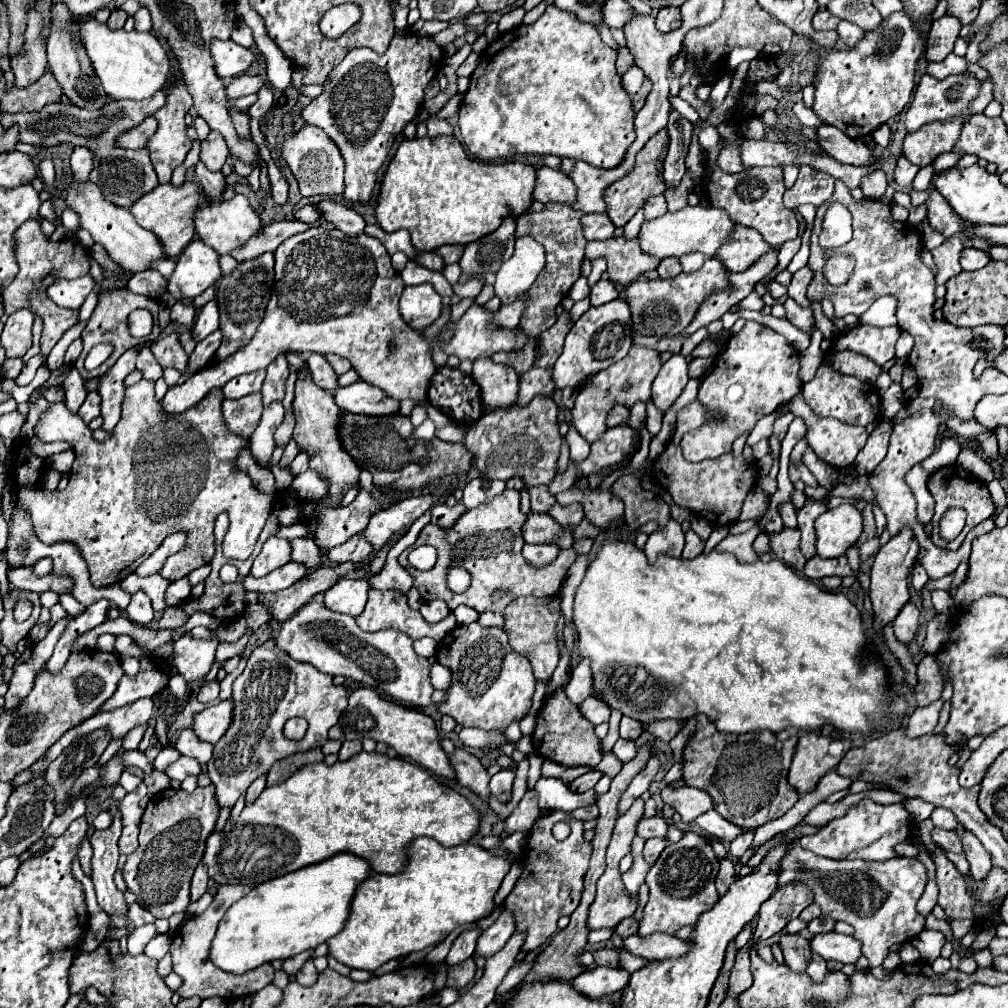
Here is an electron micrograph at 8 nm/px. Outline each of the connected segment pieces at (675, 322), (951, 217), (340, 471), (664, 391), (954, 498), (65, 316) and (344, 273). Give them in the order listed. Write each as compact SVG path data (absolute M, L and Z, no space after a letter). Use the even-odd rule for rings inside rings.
M708 258L704 266L696 272L690 272L690 274L680 272L678 276L668 280L662 280L662 278L634 280L624 290L624 300L628 302L632 312L632 342L636 346L654 348L658 340L680 334L692 322L704 298L726 286L728 286L728 272L722 266L722 262L716 258Z
M930 188L926 208L928 208L928 222L944 236L954 236L956 232L962 232L962 224L966 224L966 228L970 228L972 224L968 220L962 220L956 212L952 212L950 204L934 188Z
M298 372L298 380L296 380L296 396L294 396L294 414L296 414L296 428L294 428L294 440L298 442L300 450L308 450L312 452L310 458L310 468L320 472L322 476L326 476L330 480L330 490L326 500L330 504L338 504L342 500L342 496L354 488L358 484L358 464L354 462L354 458L342 448L342 444L338 444L338 424L342 418L342 410L336 406L334 396L322 388L318 388L312 378L310 372Z
M674 354L668 362L662 364L654 384L652 384L652 402L664 414L682 394L688 384L688 362L682 354Z
M950 464L950 466L944 466L944 468L936 470L936 472L932 472L932 474L930 474L930 480L928 480L928 490L930 490L930 494L932 494L934 500L936 500L936 512L934 512L934 516L932 516L932 526L934 526L934 530L932 530L932 536L930 536L930 538L932 538L934 546L938 546L938 548L958 550L960 544L962 544L962 540L964 540L964 536L966 536L976 524L980 524L980 522L984 522L984 520L988 520L988 518L994 516L994 500L992 500L992 496L990 496L988 486L986 486L984 482L980 482L974 474L966 472L966 470L964 470L962 466L958 466L958 464ZM952 506L964 508L964 510L968 512L968 518L966 518L966 526L964 526L962 534L960 534L956 540L952 540L952 542L944 542L939 535L939 520L942 518L942 514L944 514L948 508L952 508Z
M28 220L16 232L16 256L18 256L20 272L2 294L4 308L6 308L6 314L26 308L34 316L42 318L44 328L42 328L42 340L40 340L42 342L40 354L48 356L52 346L62 338L62 334L78 322L78 310L70 310L70 308L62 308L54 304L46 294L44 278L48 274L54 274L54 282L58 282L58 280L74 280L78 276L88 274L90 272L90 250L78 238L64 238L58 242L50 242L42 234L38 220Z
M314 226L306 232L294 234L288 240L284 240L276 254L276 282L274 292L268 302L266 314L258 326L258 332L254 334L254 340L246 344L246 348L230 354L226 360L218 362L212 368L204 368L196 372L192 378L188 378L180 386L172 386L168 394L162 400L162 406L166 412L184 412L198 404L212 388L222 388L228 380L254 372L260 368L266 368L276 356L288 352L320 352L320 354L336 354L344 356L352 362L354 370L358 372L360 380L378 386L388 396L402 400L402 398L426 398L426 390L430 386L430 378L436 372L436 366L432 362L432 350L430 342L420 334L414 332L398 312L398 300L404 290L404 282L400 274L390 264L390 254L386 248L368 234L358 236L346 236L338 232L336 228L326 226Z

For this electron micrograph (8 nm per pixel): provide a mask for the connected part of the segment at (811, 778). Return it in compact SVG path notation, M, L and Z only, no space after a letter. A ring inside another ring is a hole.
M806 732L796 744L796 754L790 766L788 782L800 792L808 794L816 788L818 780L828 774L850 750L848 738L822 736L820 732Z

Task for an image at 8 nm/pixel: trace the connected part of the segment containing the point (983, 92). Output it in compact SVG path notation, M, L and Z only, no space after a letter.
M986 80L986 82L982 84L978 96L974 98L974 102L970 102L970 104L972 104L972 116L974 116L974 114L980 114L990 102L992 102L992 82Z

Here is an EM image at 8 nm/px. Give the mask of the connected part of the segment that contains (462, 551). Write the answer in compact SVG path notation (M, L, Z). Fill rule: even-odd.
M504 490L502 496L494 498L490 504L466 510L456 520L456 524L448 530L438 528L436 524L426 526L420 532L415 544L398 556L398 564L402 568L406 568L410 572L410 576L414 578L414 588L420 592L422 600L440 598L448 604L450 612L460 604L466 604L478 612L504 612L506 604L510 600L514 600L514 596L536 596L536 598L552 596L562 586L562 580L564 580L570 564L574 562L576 552L574 552L574 548L562 549L554 562L547 567L530 568L530 564L526 564L526 558L522 556L524 540L522 540L520 530L522 530L524 522L526 522L526 516L520 512L520 494L516 490ZM420 544L430 544L438 552L436 566L428 572L416 570L408 564L409 552ZM452 566L462 566L472 576L470 588L464 594L454 594L452 590L448 590L446 574L448 574L448 568L452 568ZM496 590L504 590L506 594L502 596L502 600L492 602L492 594Z

